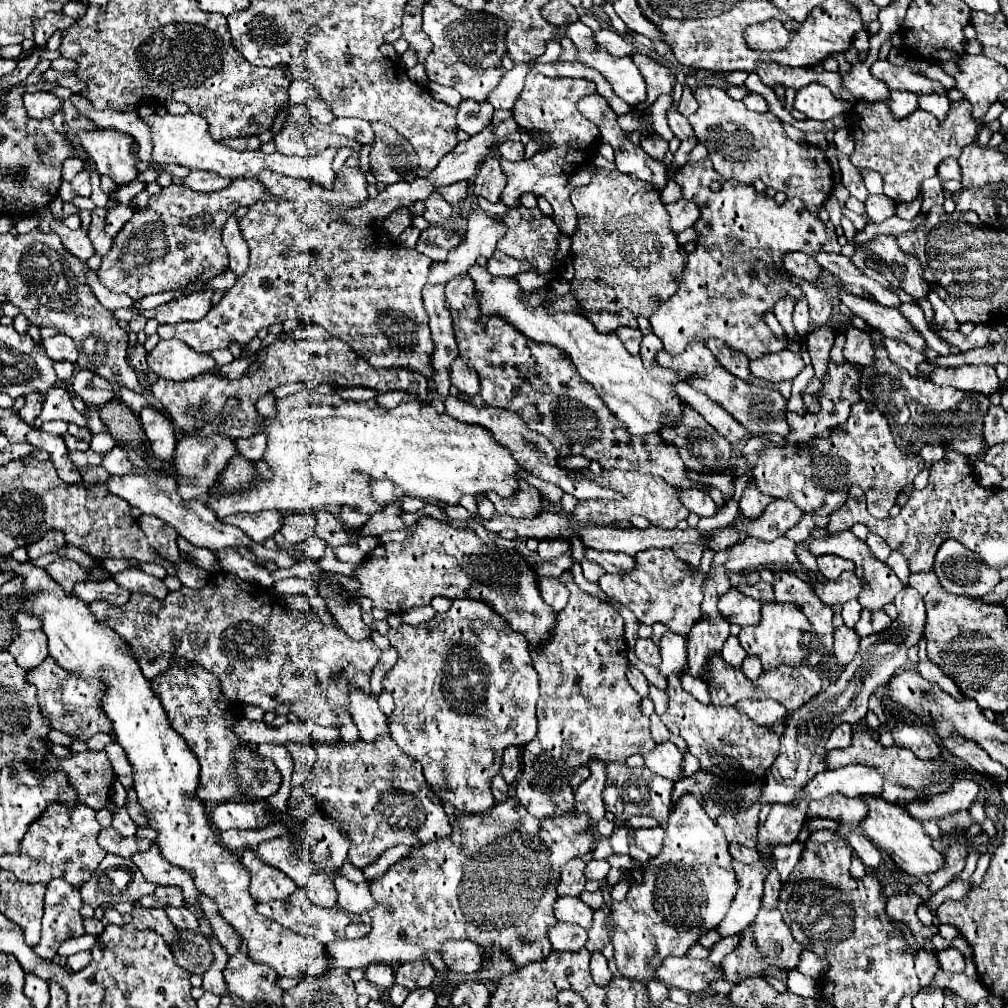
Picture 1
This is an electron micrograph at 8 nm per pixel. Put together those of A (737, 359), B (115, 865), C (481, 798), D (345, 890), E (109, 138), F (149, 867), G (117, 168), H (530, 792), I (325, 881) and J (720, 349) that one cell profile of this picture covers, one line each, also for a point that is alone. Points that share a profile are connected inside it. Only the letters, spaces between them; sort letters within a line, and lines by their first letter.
A J
B
C
D
E G
F
H
I

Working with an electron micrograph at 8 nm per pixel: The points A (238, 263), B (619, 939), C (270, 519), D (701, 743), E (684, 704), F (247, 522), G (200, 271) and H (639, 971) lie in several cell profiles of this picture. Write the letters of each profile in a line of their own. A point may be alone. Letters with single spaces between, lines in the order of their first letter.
A
B H
C F
D E
G

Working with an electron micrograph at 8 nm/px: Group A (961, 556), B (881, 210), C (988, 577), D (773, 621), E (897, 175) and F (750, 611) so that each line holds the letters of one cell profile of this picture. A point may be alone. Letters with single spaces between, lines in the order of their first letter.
A C
B
D
E
F

